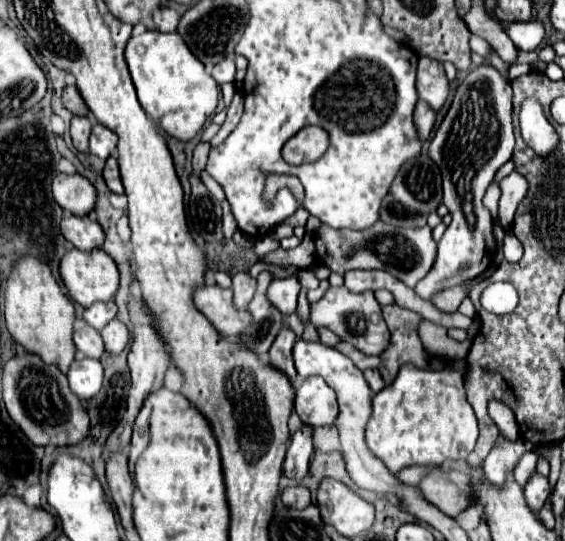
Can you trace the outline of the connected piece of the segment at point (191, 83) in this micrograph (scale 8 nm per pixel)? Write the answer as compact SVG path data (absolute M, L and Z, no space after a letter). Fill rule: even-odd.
M145 31L129 39L125 59L145 113L159 121L167 135L183 143L193 139L205 125L207 117L215 113L219 85L209 73L205 73L203 63L189 51L189 47L185 47L185 41L177 33Z

